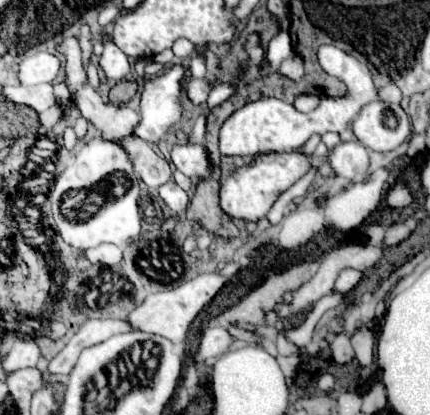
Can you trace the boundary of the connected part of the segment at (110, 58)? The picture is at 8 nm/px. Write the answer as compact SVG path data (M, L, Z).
M105 41L103 43L103 55L101 55L101 67L105 75L113 81L121 81L129 73L129 61L127 55L113 43Z

